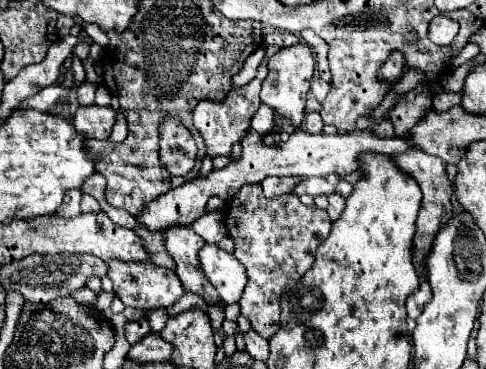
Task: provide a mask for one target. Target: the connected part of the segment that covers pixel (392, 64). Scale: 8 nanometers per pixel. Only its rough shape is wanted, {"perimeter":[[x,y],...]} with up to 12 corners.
{"perimeter":[[390,58],[380,68],[380,78],[396,82],[402,76],[402,58]]}

